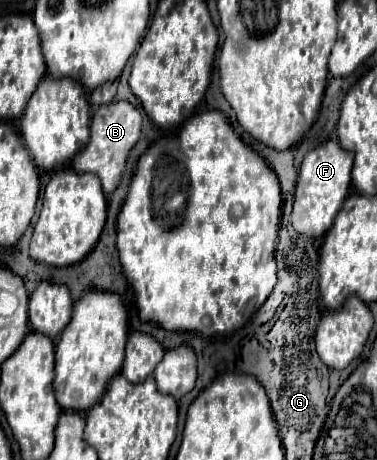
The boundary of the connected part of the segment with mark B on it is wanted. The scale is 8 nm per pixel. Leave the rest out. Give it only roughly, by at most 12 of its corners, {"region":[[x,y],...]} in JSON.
{"region":[[98,106],[76,172],[98,174],[108,196],[140,138],[140,108]]}

